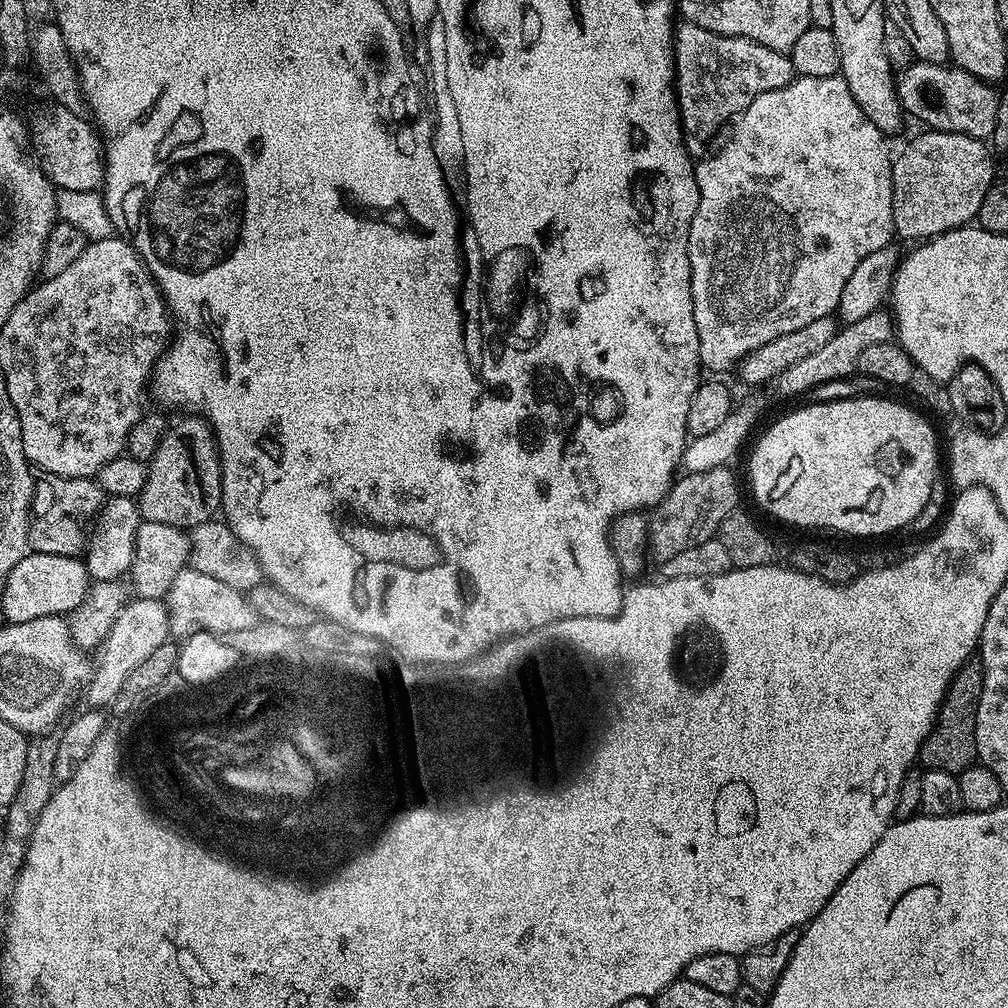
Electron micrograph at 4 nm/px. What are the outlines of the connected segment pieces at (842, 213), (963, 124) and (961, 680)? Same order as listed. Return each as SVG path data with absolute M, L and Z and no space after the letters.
M837 74L827 76L826 78L810 78L809 76L796 76L782 90L770 90L766 94L758 94L758 98L754 98L754 102L750 102L750 106L745 112L740 113L735 121L736 129L728 136L728 141L713 154L709 160L704 160L695 165L696 181L700 187L700 197L698 198L698 210L694 214L694 218L690 222L690 234L688 235L688 257L690 258L690 274L692 275L692 301L694 302L694 322L698 330L698 346L700 347L700 363L705 369L708 368L709 373L720 374L716 372L728 372L737 367L741 360L746 358L746 354L750 354L754 350L758 350L758 346L766 346L766 342L780 337L781 334L790 334L790 330L798 330L802 326L807 326L809 322L814 322L814 318L822 318L835 313L838 302L842 298L842 289L846 286L846 282L850 279L850 274L854 274L854 270L858 267L858 262L862 262L862 258L866 258L866 254L874 254L874 250L882 250L889 247L894 240L894 210L892 209L892 162L893 157L888 156L888 144L885 133L878 130L878 126L874 126L874 122L870 122L870 118L866 118L866 114L862 114L862 110L858 106L858 102L854 102L854 94L850 94L850 86L846 86L844 77Z
M913 59L911 64L899 69L896 93L905 113L912 115L913 112L933 132L966 134L975 140L987 141L994 130L999 91L989 81L980 80L961 68Z
M969 662L960 667L948 684L948 693L940 703L936 721L932 724L930 734L924 740L918 753L919 763L928 770L942 770L958 774L970 765L977 763L976 755L976 719L978 702L982 698L984 669L979 663Z

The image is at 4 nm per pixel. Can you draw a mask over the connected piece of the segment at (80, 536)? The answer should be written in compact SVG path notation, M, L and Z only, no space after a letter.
M40 472L35 477L32 490L32 506L28 514L28 546L31 551L42 554L79 557L86 548L86 529L95 521L106 501L106 494L95 479L66 478L58 474Z

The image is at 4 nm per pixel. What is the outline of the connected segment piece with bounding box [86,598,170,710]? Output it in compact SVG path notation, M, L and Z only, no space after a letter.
M160 598L148 600L129 599L127 606L114 618L114 626L110 626L110 634L98 649L100 657L94 660L94 669L86 685L88 700L93 709L104 710L115 705L118 694L122 690L122 682L126 682L126 674L143 662L158 646L169 643L170 621L165 601Z

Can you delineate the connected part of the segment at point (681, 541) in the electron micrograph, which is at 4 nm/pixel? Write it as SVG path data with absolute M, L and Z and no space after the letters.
M725 466L722 468L715 468L714 470L702 470L701 472L690 472L684 475L681 475L679 479L673 483L672 487L669 488L668 493L661 498L659 504L655 508L651 509L650 519L648 521L648 547L650 549L651 555L653 557L657 556L657 561L663 562L674 558L674 554L678 554L682 550L688 549L690 546L698 546L698 542L706 542L707 540L713 539L719 533L722 522L727 518L730 513L737 511L738 504L736 504L736 499L739 498L740 492L736 489L736 476L732 473L733 469L731 467Z

